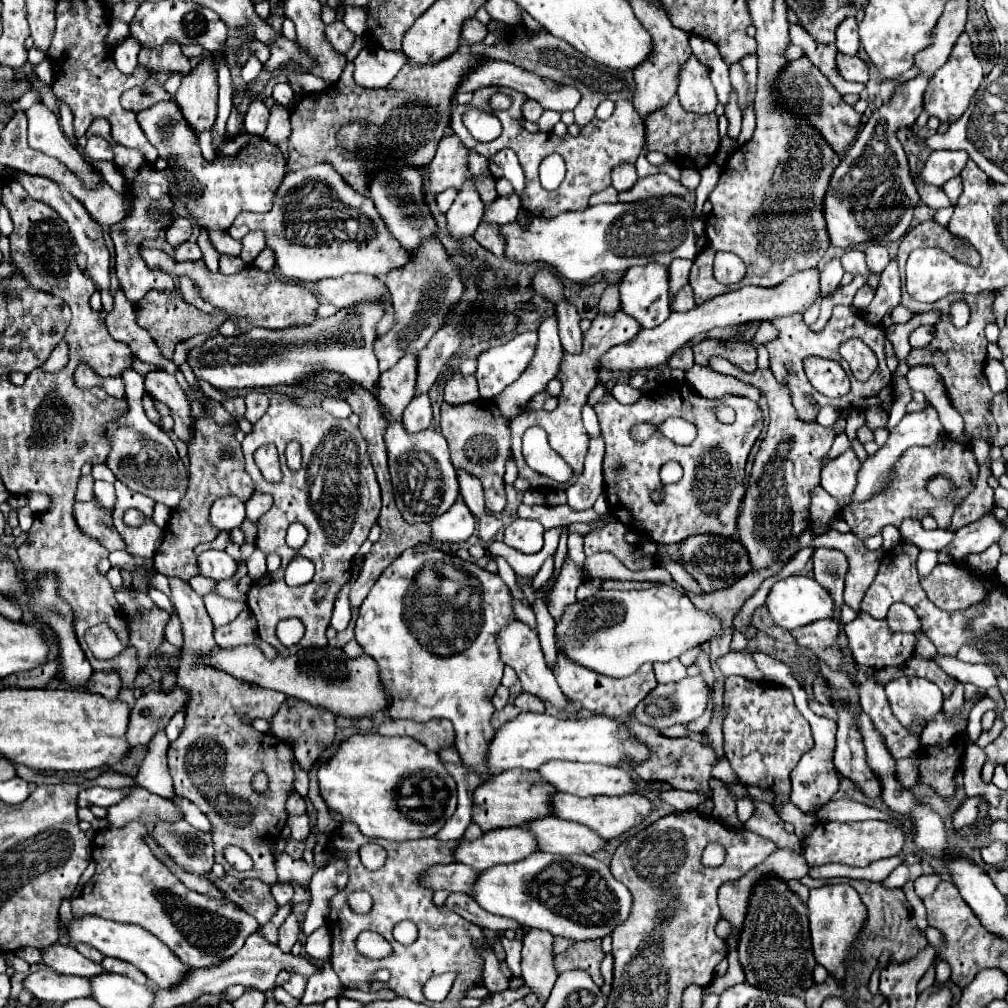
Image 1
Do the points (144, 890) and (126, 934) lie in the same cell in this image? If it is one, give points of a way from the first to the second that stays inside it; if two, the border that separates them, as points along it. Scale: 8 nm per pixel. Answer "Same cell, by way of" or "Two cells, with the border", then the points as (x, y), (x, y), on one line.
Two cells, with the border (92, 915), (123, 924), (139, 925), (165, 944)

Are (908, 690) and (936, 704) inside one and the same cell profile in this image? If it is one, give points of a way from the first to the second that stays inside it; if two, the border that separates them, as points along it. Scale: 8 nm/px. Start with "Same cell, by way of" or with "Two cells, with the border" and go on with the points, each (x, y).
Same cell, by way of (920, 696)

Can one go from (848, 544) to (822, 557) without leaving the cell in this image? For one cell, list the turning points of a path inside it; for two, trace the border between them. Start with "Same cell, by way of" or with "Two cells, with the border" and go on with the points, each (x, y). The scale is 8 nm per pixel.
Two cells, with the border (815, 548), (834, 548), (843, 552), (843, 554), (847, 557), (848, 572), (844, 581), (844, 604)

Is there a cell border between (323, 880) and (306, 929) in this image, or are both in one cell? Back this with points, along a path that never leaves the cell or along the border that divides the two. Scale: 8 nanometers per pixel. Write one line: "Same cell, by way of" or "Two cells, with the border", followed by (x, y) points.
Same cell, by way of (317, 893)

